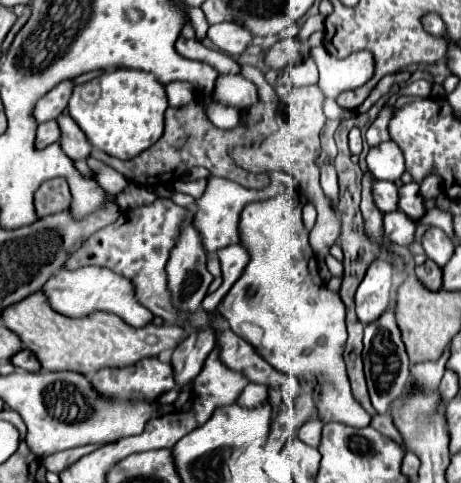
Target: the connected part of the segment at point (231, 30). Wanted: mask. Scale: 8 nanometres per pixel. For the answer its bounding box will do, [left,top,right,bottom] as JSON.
[208,22,250,56]

